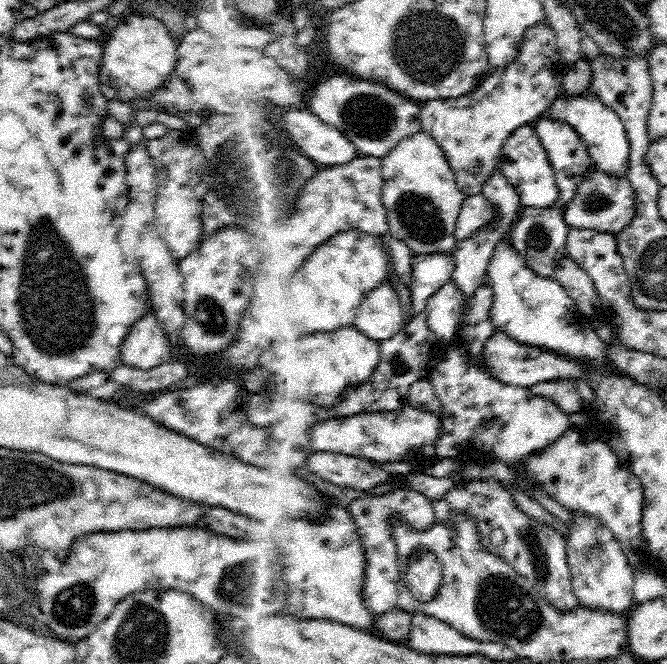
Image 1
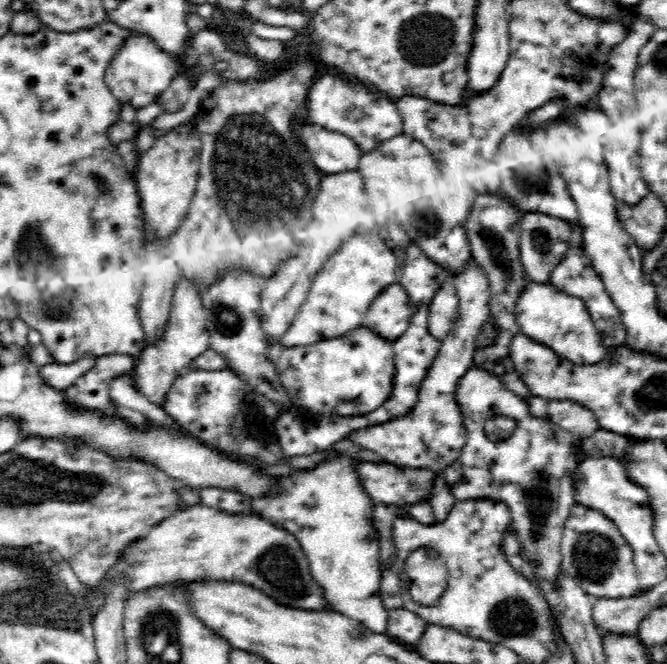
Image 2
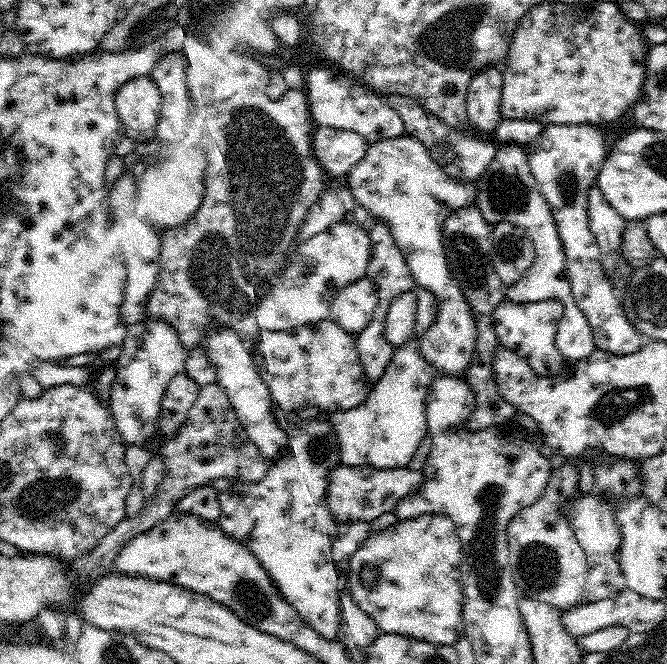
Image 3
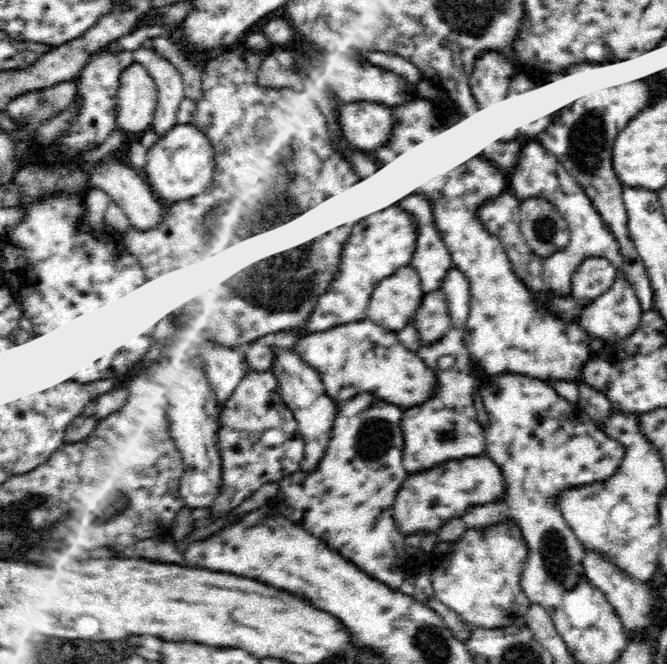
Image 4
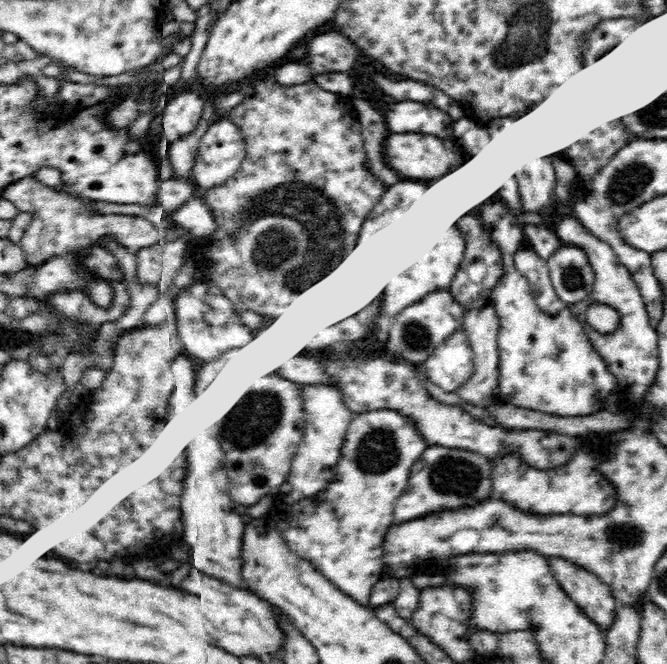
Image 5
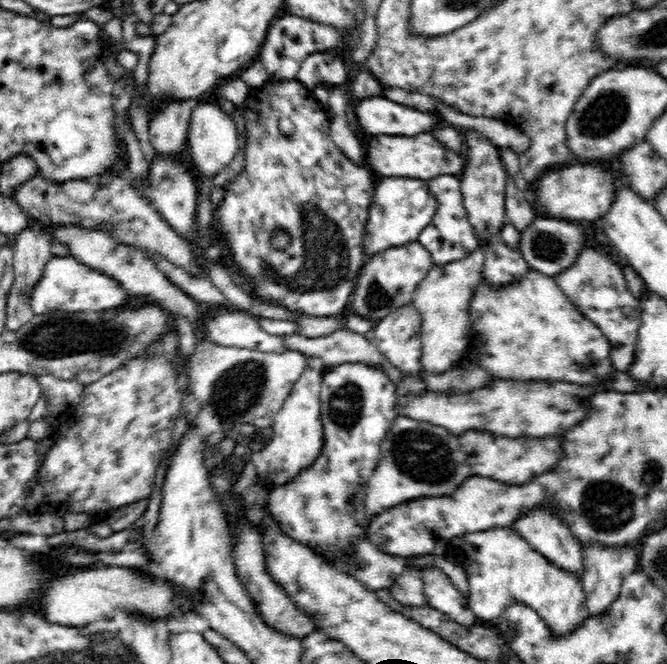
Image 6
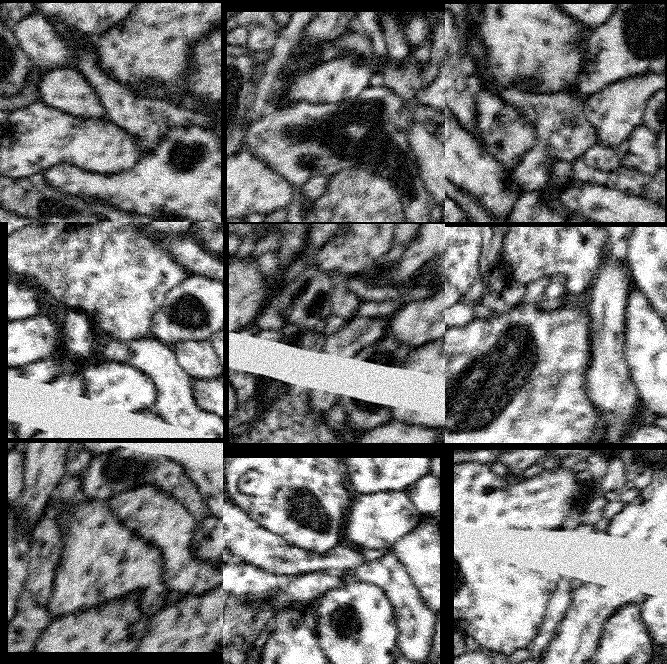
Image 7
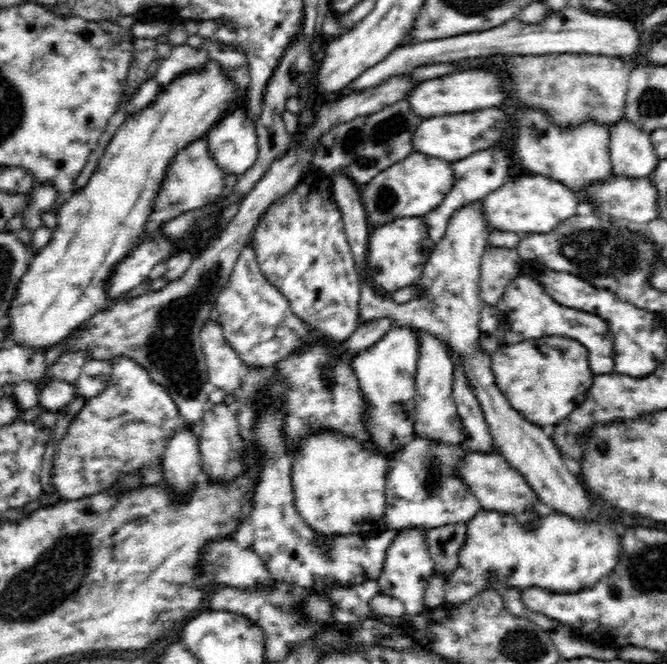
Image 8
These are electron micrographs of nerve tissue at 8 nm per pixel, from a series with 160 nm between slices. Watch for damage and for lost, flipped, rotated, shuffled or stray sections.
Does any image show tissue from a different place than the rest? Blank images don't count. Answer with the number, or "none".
none

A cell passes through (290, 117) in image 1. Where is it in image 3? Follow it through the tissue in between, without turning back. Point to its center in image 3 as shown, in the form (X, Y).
(339, 153)

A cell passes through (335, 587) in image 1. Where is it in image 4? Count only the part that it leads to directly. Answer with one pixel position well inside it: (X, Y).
(347, 499)

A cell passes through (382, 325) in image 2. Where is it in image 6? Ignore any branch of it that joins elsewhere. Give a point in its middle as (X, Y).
(384, 283)

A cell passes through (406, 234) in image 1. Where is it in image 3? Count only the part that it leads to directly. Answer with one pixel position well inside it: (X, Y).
(398, 182)

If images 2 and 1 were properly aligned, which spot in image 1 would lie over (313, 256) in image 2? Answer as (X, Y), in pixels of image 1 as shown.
(302, 248)

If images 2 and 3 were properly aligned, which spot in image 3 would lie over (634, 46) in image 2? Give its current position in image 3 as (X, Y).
(634, 62)

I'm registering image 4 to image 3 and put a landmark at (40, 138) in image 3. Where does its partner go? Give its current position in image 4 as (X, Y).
(39, 123)

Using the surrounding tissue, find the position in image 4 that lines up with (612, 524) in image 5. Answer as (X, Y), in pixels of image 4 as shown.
(614, 485)

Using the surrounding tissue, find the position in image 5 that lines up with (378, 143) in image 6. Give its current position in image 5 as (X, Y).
(411, 142)

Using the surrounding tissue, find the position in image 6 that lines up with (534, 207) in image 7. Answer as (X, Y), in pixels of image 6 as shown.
(322, 645)

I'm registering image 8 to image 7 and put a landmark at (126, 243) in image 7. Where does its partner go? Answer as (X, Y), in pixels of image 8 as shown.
(577, 47)

